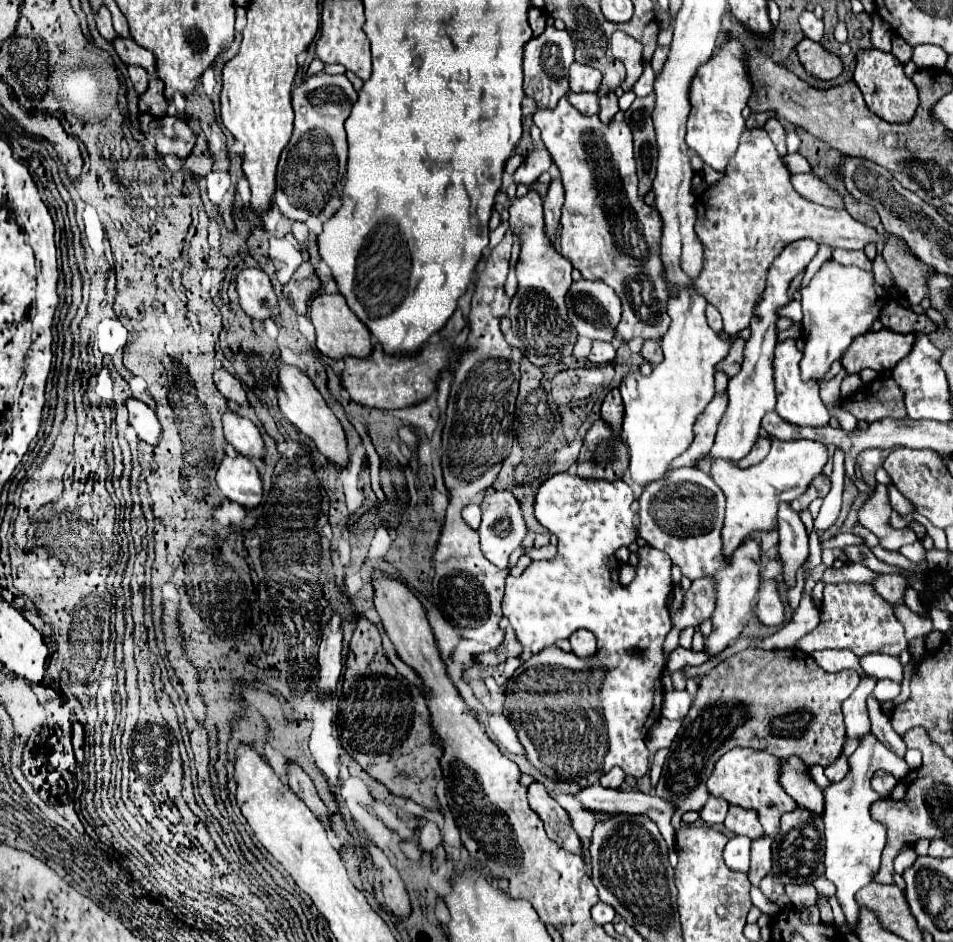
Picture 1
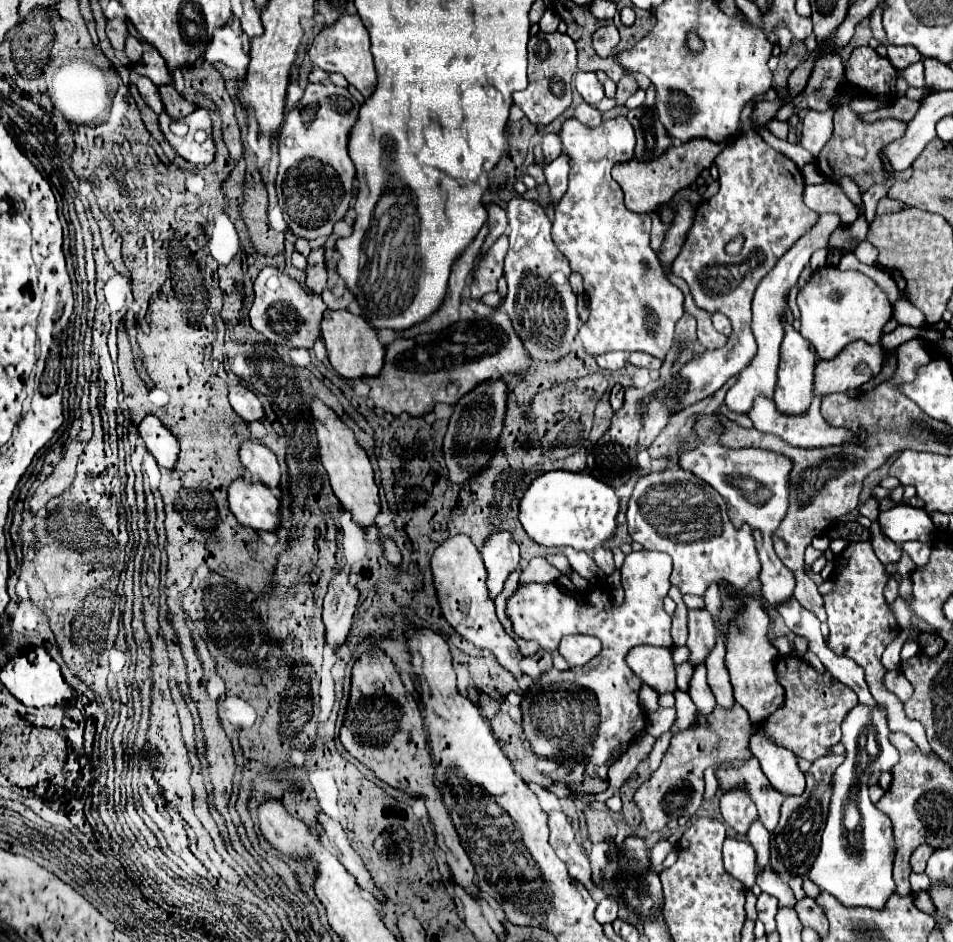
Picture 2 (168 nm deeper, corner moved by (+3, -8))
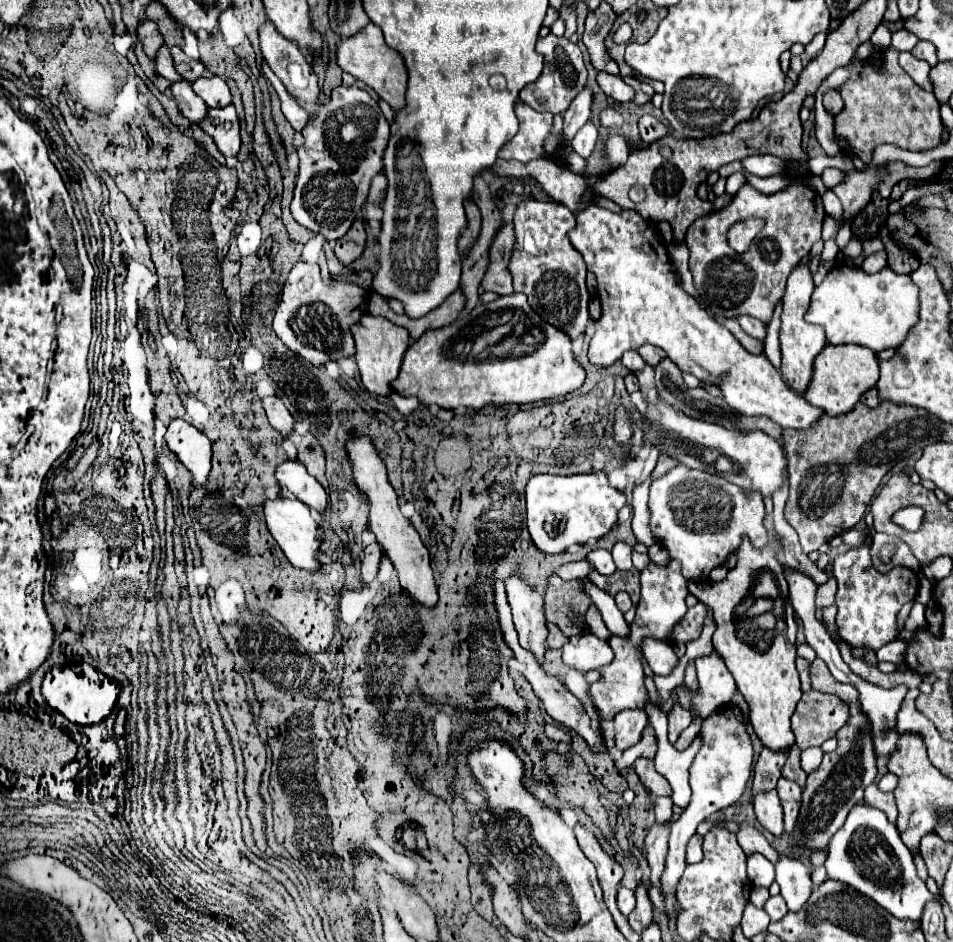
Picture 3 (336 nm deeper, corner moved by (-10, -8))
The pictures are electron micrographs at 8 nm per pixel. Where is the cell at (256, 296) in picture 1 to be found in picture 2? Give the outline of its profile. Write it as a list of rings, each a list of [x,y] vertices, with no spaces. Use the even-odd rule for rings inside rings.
[[[265,267],[255,281],[255,301],[249,311],[249,319],[255,331],[265,335],[271,343],[285,347],[305,347],[311,349],[315,341],[321,337],[321,319],[327,309],[321,295],[307,291],[303,283],[277,267]]]

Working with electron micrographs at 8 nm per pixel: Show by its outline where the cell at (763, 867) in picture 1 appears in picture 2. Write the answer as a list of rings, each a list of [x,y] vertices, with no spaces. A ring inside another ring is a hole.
[[[759,819],[753,821],[753,825],[747,831],[747,839],[753,845],[757,853],[757,867],[765,867],[769,863],[769,831],[763,827]]]

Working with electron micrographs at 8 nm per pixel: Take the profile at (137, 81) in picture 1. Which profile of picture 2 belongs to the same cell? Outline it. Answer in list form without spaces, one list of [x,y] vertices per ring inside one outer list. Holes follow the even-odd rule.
[[[139,77],[139,79],[135,81],[135,85],[139,87],[139,93],[141,93],[141,97],[145,99],[145,103],[147,103],[157,115],[161,115],[161,113],[165,111],[165,105],[163,105],[163,99],[161,99],[161,95],[159,95],[159,87],[157,87],[149,77]]]

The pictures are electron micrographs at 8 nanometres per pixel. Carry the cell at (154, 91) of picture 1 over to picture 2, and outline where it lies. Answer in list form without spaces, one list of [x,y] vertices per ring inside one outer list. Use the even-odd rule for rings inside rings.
[[[161,85],[159,87],[161,91],[161,97],[165,101],[165,107],[167,107],[167,113],[173,117],[173,119],[183,119],[187,117],[189,113],[193,113],[197,109],[195,101],[187,99],[185,95],[181,95],[175,85]]]

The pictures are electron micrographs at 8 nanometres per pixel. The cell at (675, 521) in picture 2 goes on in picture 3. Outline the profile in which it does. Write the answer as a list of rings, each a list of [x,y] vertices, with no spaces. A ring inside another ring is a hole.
[[[676,465],[664,477],[652,481],[648,511],[650,531],[668,549],[672,559],[680,559],[686,581],[706,581],[710,571],[716,567],[716,561],[726,561],[726,551],[736,551],[738,545],[742,545],[742,537],[748,537],[756,549],[762,549],[762,545],[768,543],[768,533],[764,529],[764,503],[760,493],[744,491],[720,475],[688,469],[686,465]]]

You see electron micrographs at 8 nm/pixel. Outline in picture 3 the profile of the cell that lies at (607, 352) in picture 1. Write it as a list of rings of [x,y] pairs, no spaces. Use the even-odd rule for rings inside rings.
[[[626,351],[626,353],[620,357],[620,363],[622,363],[628,371],[632,371],[632,373],[644,369],[644,359],[638,355],[638,351]]]

